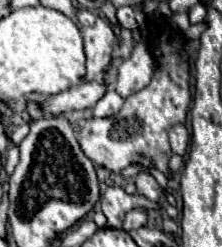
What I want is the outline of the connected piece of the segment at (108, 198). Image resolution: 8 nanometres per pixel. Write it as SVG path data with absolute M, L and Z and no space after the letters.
M107 187L107 191L101 195L101 209L107 217L107 225L113 229L121 229L123 217L131 209L159 209L159 203L149 201L141 195L127 195L121 187Z

